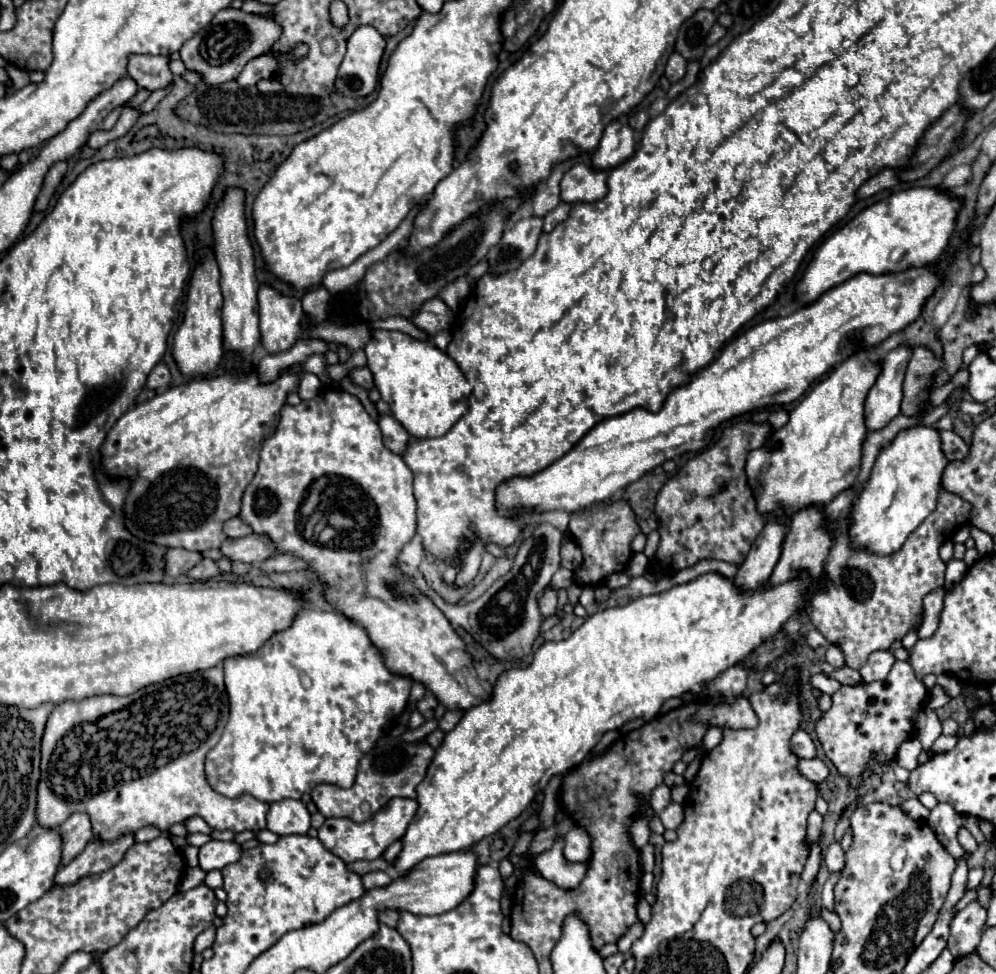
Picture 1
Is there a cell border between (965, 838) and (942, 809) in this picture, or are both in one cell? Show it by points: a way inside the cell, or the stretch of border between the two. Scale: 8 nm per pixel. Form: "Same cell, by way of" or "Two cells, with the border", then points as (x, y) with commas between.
Two cells, with the border (962, 827), (959, 829), (957, 839), (960, 843), (960, 846), (967, 852), (967, 855)

